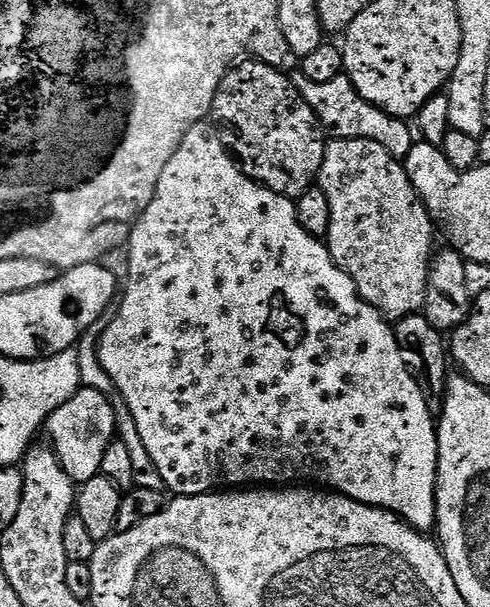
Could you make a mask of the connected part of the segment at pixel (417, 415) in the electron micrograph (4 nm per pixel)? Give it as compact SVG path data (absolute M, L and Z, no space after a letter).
M201 129L188 130L183 136L179 148L173 153L171 160L167 160L167 164L163 168L163 176L159 176L159 184L155 188L155 196L151 200L151 204L147 204L145 211L141 213L136 222L132 223L131 229L128 231L129 283L126 286L124 283L119 305L116 307L111 324L103 332L101 344L97 348L107 376L111 376L118 395L127 404L131 416L135 416L135 428L139 428L139 436L143 436L143 448L147 448L147 456L151 456L155 474L158 474L165 481L166 487L164 486L164 489L166 491L174 490L172 492L174 495L186 498L196 494L212 494L222 488L253 488L258 484L316 484L318 487L328 488L330 491L341 494L344 498L350 498L368 506L377 506L381 510L390 510L398 518L405 519L415 530L432 531L437 525L437 427L435 415L429 411L429 405L416 378L403 360L403 352L393 334L393 326L390 325L384 314L380 314L375 307L362 300L351 276L347 276L347 272L343 272L343 268L339 268L335 264L328 245L322 239L313 238L301 227L297 219L297 207L294 199L285 198L282 194L276 194L274 190L267 189L260 182L253 181L235 161L220 137L213 135L212 138L207 131Z

